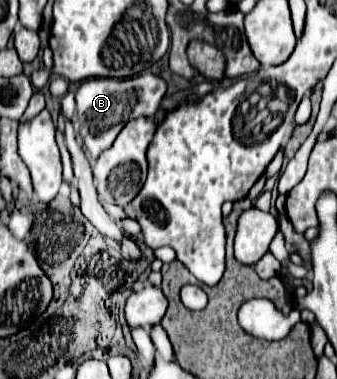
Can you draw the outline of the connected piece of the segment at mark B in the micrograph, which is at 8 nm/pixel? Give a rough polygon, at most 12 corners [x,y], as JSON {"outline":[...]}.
{"outline":[[91,78],[75,92],[79,136],[97,158],[125,122],[153,118],[167,84]]}

